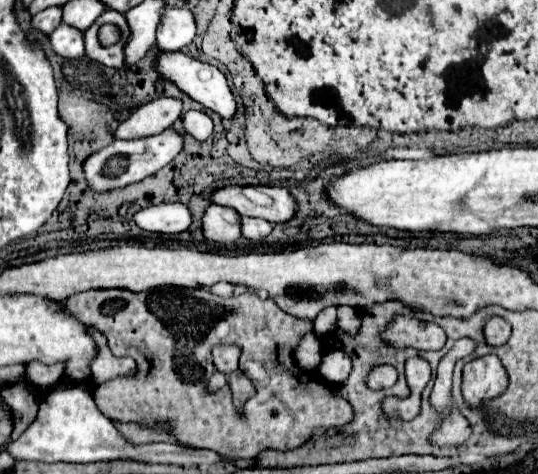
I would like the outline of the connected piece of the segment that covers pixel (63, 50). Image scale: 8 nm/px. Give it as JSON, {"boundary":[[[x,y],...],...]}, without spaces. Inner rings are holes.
{"boundary":[[[61,22],[53,32],[51,32],[51,44],[57,54],[63,58],[79,58],[85,54],[85,40],[83,32],[75,30],[73,26],[67,26],[67,22]]]}

